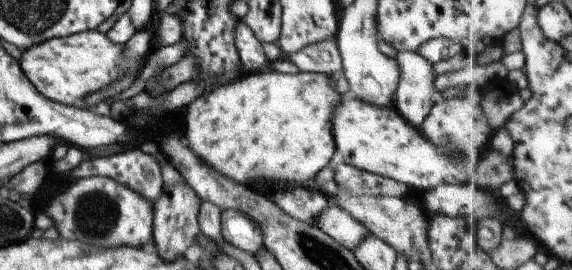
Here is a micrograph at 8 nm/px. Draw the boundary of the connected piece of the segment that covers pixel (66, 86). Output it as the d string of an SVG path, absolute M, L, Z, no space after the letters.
M94 29L36 44L22 51L18 64L42 96L65 105L79 105L86 96L104 90L124 74L139 74L144 61L145 58L136 62L124 60L124 46L114 44L106 33Z

